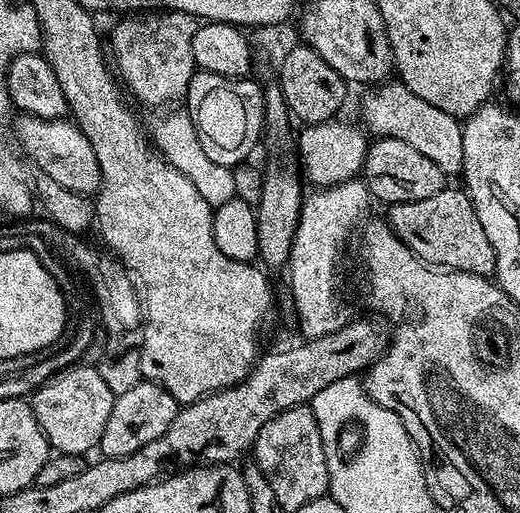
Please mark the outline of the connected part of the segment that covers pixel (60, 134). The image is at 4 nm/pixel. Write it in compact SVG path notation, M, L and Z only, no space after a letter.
M22 114L19 119L18 138L22 141L22 150L36 165L42 166L41 173L45 177L56 180L56 184L69 193L97 195L102 184L100 164L96 164L96 152L92 152L88 136L84 136L73 121L66 118L37 118L31 114Z

